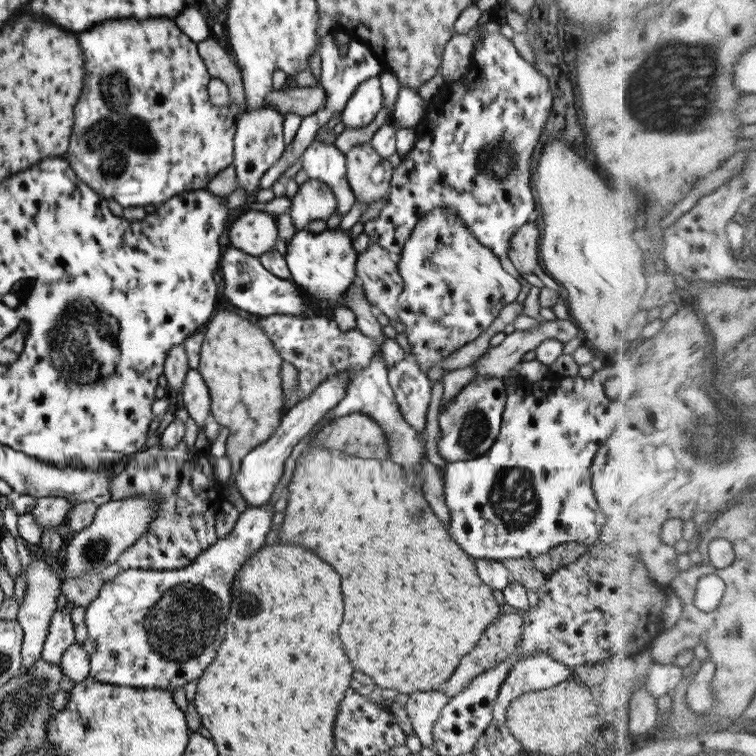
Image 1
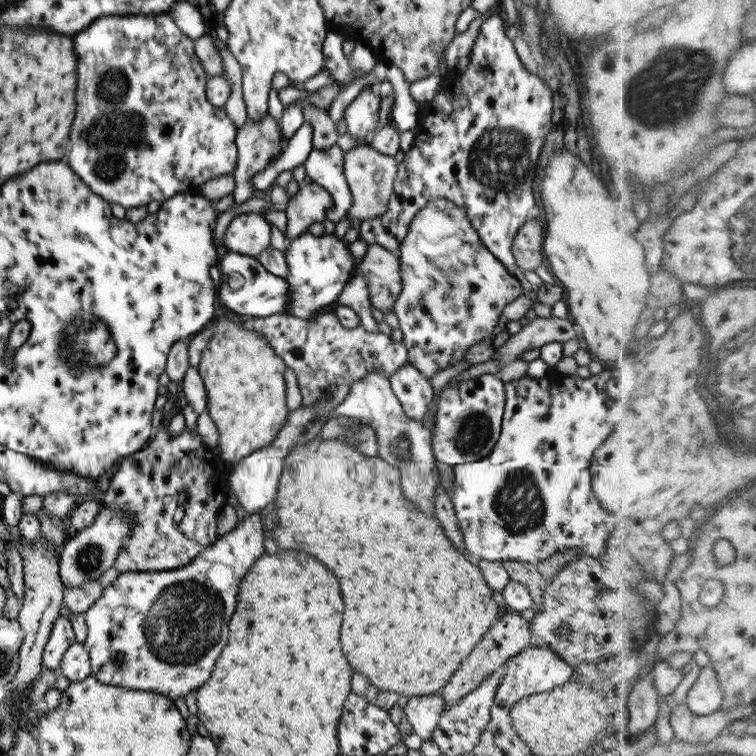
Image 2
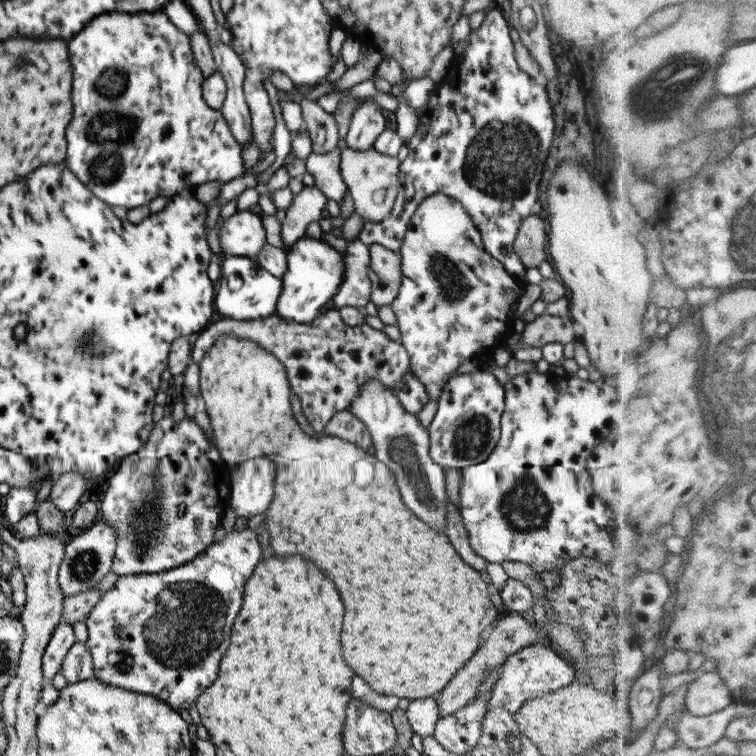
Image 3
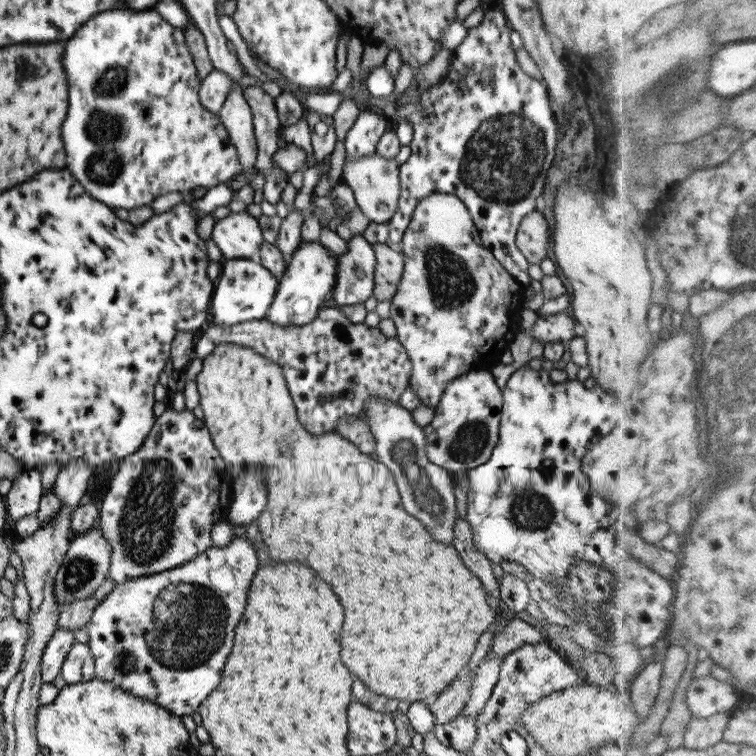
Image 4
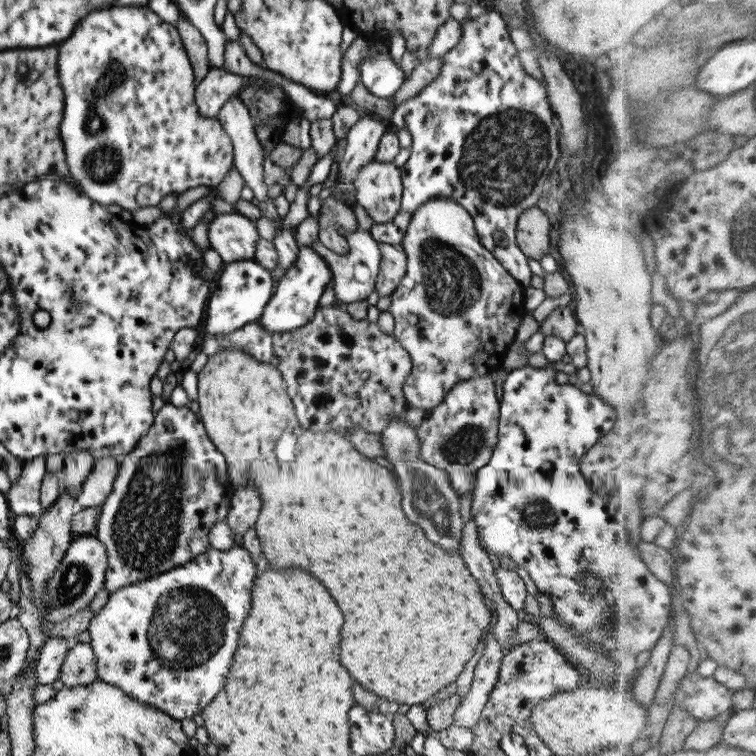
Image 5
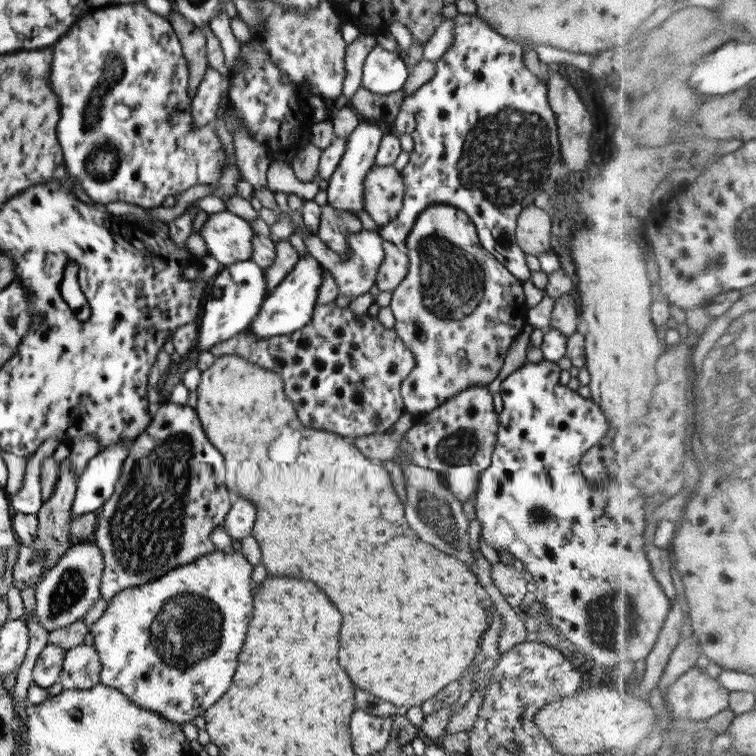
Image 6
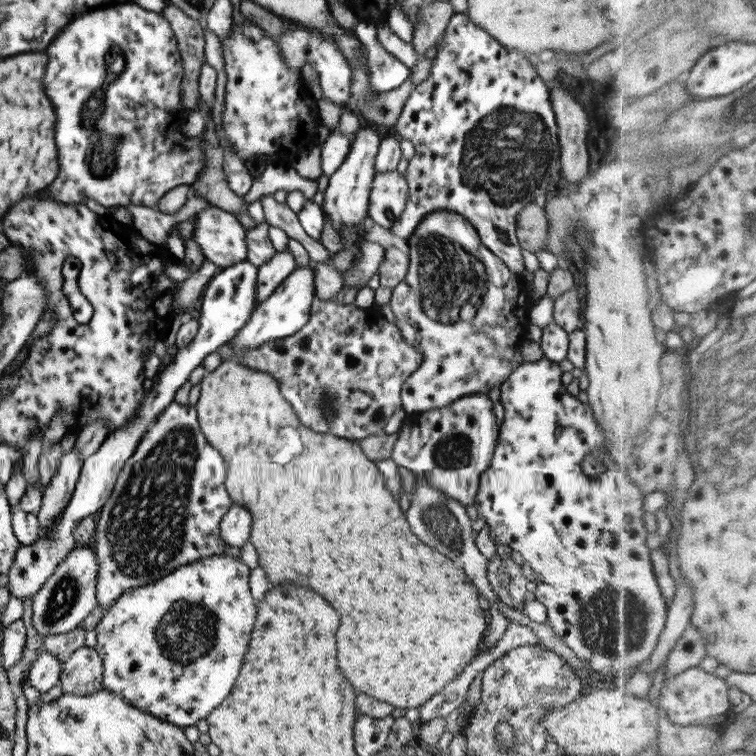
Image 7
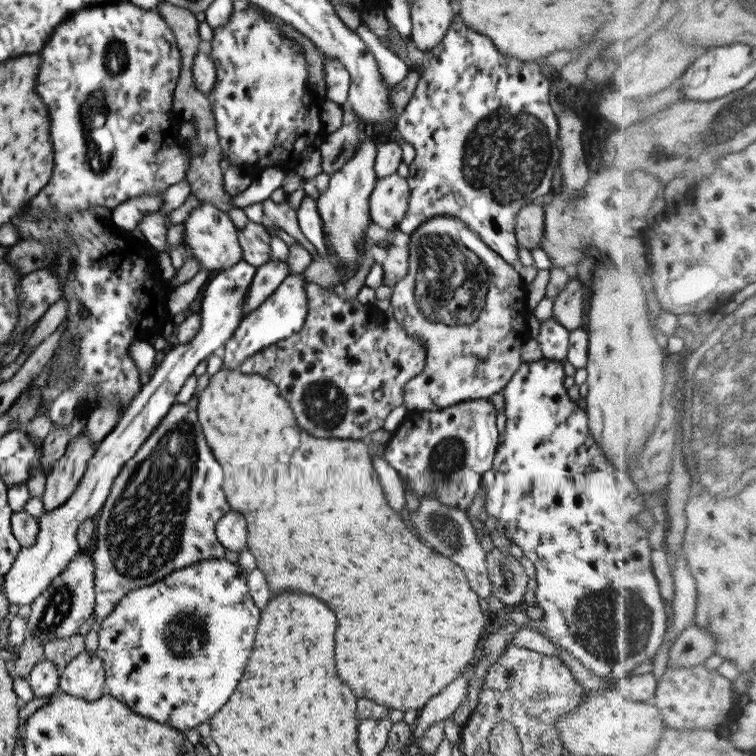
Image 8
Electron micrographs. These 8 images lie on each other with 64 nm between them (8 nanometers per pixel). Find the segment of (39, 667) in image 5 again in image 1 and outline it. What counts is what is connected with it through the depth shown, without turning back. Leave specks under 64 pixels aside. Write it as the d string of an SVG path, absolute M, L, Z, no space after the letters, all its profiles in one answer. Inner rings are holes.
M70 603L65 604L61 610L57 608L49 621L47 637L40 653L40 658L47 664L58 665L63 652L74 644L74 632L69 617L72 608Z

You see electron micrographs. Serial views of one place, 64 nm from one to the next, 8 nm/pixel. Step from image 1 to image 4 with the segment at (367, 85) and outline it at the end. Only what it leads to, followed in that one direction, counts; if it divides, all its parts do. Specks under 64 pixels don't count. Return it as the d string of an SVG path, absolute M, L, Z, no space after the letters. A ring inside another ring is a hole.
M361 108L355 123L349 128L343 140L345 163L375 153L379 137L385 133L385 117L380 111Z

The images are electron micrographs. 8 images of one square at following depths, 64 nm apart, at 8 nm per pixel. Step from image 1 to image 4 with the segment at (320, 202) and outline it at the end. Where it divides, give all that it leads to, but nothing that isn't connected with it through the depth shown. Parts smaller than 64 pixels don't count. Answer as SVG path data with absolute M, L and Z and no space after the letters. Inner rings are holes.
M309 192L309 198L307 198L309 206L305 206L303 212L299 212L297 208L294 208L289 211L281 221L279 233L277 234L274 245L277 247L277 250L283 254L285 262L290 260L291 254L295 252L297 244L300 243L300 227L302 221L307 215L311 215L311 213L317 209L313 206L315 197L319 196L315 196L313 192Z

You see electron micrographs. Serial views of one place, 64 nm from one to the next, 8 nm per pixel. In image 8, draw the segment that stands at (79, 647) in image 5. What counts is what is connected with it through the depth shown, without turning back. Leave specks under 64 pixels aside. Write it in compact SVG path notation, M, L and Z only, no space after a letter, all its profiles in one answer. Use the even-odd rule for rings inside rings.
M81 650L59 670L58 688L65 694L95 701L107 693L104 670L94 652Z

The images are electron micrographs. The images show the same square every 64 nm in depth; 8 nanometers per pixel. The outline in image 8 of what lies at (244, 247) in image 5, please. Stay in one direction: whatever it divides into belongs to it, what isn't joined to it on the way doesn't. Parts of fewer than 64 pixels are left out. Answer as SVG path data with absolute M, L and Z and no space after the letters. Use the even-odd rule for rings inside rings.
M201 204L194 208L186 217L183 225L183 243L181 250L193 254L193 260L199 264L200 270L222 271L233 266L241 258L241 246L237 240L236 228L230 222L225 211L215 208L212 204Z

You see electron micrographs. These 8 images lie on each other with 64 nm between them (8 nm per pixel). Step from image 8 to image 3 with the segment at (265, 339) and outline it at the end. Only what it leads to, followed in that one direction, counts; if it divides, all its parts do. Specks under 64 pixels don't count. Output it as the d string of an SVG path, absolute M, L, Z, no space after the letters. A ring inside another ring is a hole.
M297 238L289 248L286 249L286 269L281 275L281 294L277 297L273 315L285 322L311 322L319 309L331 303L333 295L339 289L339 283L343 279L343 253L333 250L323 240Z

